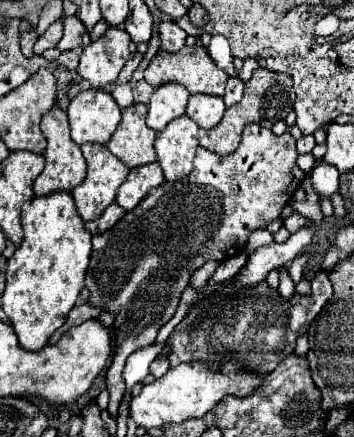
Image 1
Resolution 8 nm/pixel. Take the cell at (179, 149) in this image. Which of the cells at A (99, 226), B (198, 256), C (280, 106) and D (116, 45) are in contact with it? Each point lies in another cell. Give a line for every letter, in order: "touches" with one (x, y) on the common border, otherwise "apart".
A: apart
B: touches (189, 173)
C: touches (198, 136)
D: apart

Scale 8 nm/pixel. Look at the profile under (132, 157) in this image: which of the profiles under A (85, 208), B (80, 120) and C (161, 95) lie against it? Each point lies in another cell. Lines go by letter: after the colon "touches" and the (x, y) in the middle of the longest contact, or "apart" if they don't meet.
A: touches (117, 157)
B: touches (116, 128)
C: touches (146, 122)

